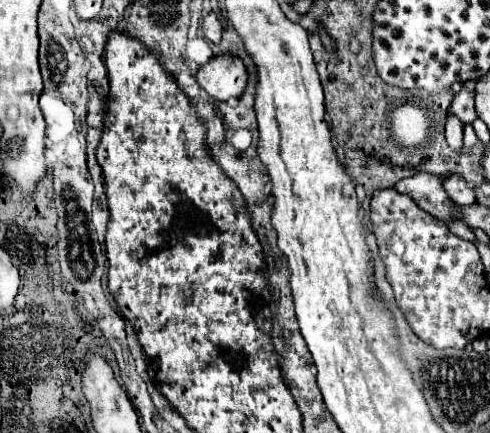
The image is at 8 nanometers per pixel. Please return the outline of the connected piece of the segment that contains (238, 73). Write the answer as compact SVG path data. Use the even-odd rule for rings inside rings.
M215 55L209 63L199 67L195 79L213 99L227 101L229 97L239 97L243 93L247 71L241 59L233 55Z

